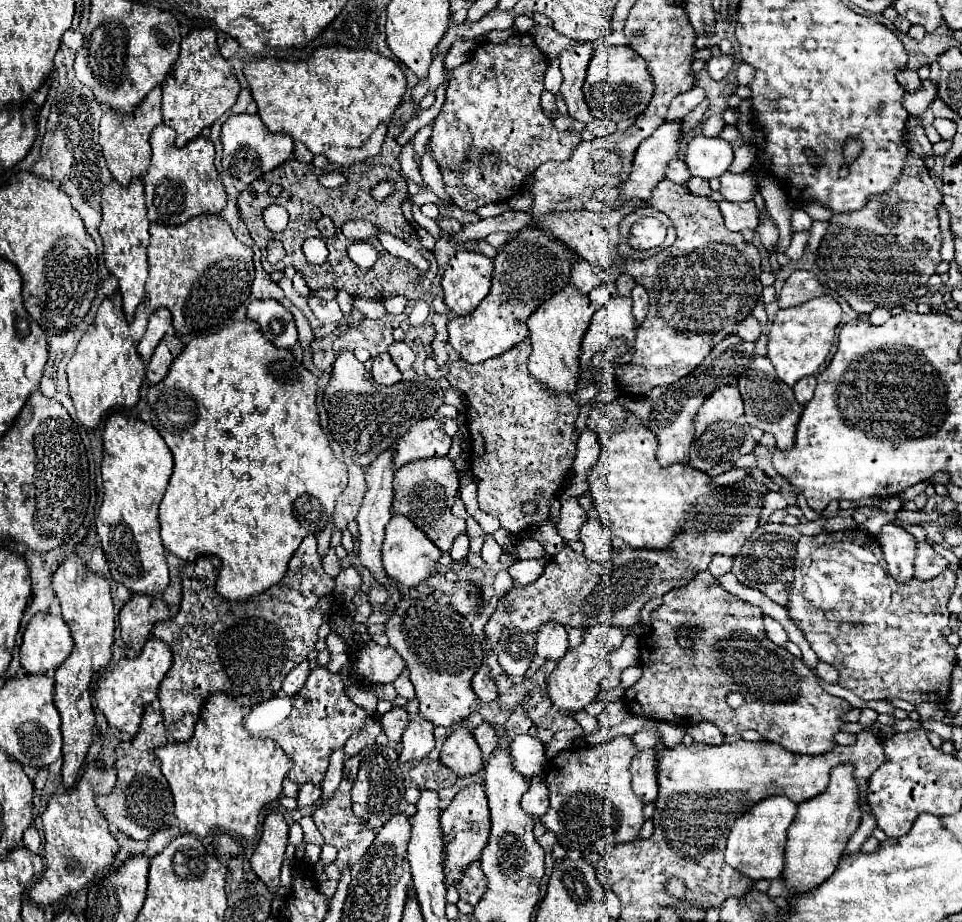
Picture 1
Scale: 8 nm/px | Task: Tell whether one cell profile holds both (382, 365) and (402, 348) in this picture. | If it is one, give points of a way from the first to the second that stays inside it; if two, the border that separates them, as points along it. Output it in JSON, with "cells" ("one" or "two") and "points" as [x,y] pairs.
{"cells":"two","points":[[388,352],[389,355],[391,355],[392,357],[393,363],[397,366],[397,369],[399,369],[399,371],[401,371],[403,375]]}

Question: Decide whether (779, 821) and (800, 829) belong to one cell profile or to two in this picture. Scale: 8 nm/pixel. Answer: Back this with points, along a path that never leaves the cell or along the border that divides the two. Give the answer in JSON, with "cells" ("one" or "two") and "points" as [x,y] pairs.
{"cells":"two","points":[[781,876],[784,869],[784,856],[787,842],[787,831],[789,830],[791,823],[795,820],[795,817],[797,816],[798,806]]}

